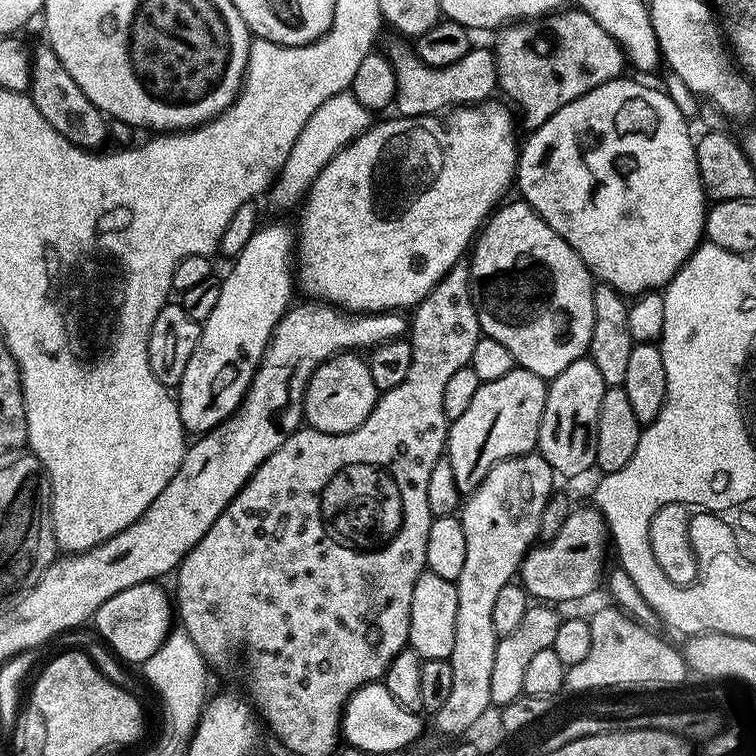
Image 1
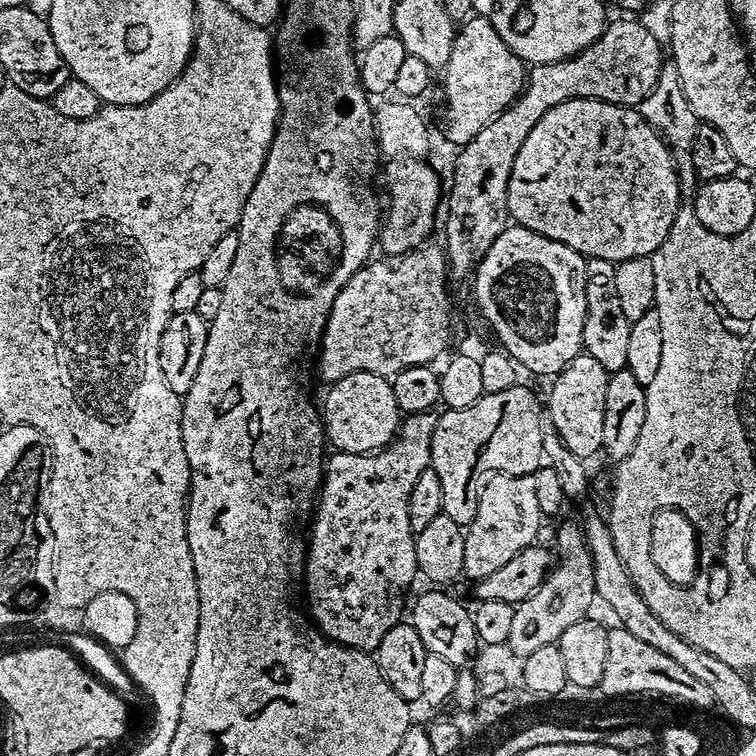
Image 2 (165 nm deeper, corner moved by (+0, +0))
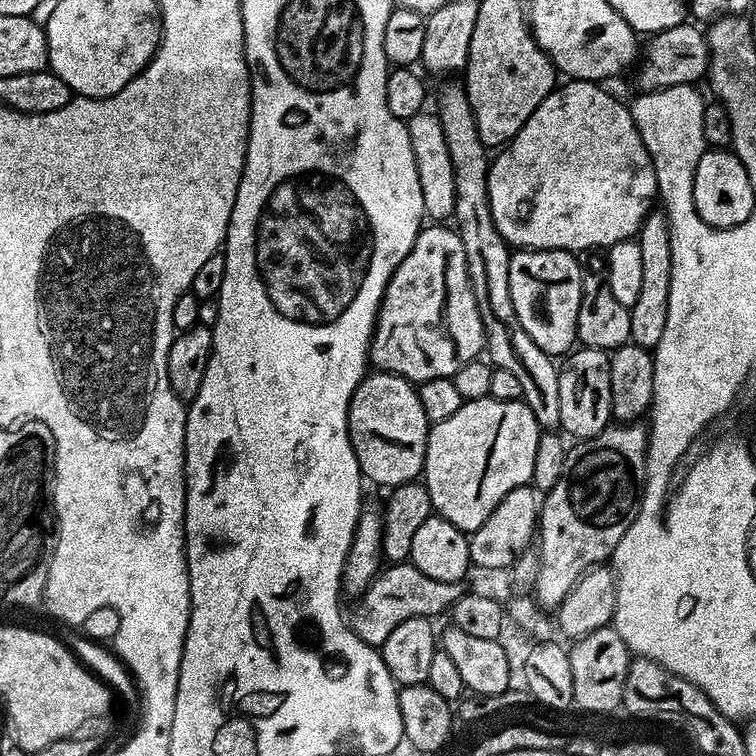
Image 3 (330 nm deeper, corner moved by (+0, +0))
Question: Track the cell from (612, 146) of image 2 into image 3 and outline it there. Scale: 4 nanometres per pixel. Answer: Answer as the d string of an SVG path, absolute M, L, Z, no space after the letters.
M569 79L564 83L561 83L559 87L543 100L538 106L538 110L534 110L534 114L530 114L526 126L522 126L519 134L499 153L501 156L497 160L495 157L491 161L488 169L488 202L490 214L493 216L493 224L505 243L516 250L526 248L566 250L573 254L589 250L607 250L612 245L623 240L633 239L637 235L640 231L640 225L647 218L650 209L653 207L651 205L652 199L655 201L658 196L652 159L642 142L642 138L638 134L636 124L632 120L631 111L625 105L623 108L610 93L603 92L600 89L603 87L599 83L591 80L574 79Z

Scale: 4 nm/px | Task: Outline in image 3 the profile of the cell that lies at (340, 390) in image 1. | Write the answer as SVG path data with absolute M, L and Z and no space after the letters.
M379 370L365 375L354 390L348 407L348 437L354 454L360 463L360 475L365 481L385 484L385 489L397 488L400 484L413 483L423 473L426 458L426 442L430 421L420 401L419 391L403 376L393 376L391 372Z

